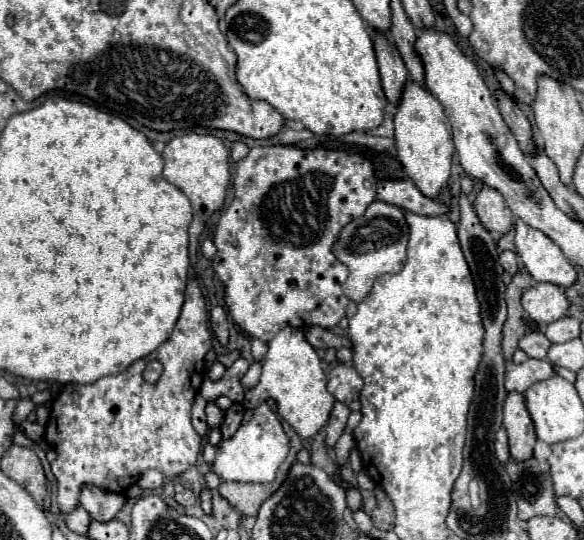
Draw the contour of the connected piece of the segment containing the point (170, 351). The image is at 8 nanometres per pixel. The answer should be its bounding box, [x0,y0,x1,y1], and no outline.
[44,279,212,519]

